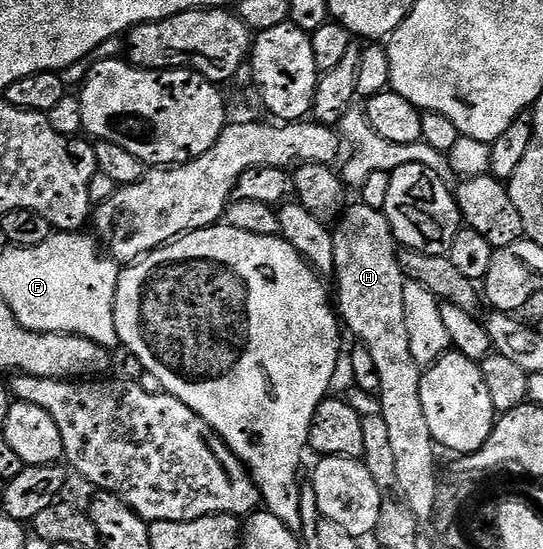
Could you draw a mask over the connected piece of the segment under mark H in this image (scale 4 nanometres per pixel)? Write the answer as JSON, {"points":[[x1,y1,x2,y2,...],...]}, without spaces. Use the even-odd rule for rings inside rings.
{"points":[[357,203,355,205,350,204,341,215,341,218,336,222,332,233,334,235,333,243,333,253,334,253,334,276,337,279,337,295,335,294,335,299,337,302,337,311,344,323,344,326,357,337,355,338,360,344,364,345,367,351,371,354,373,358,373,363,377,366,377,373,380,376,381,387,378,391,378,397,382,403,382,411,380,417,385,419,385,423,388,424,388,434,389,440,392,446,393,459,396,461,396,473,397,481,399,485,400,494,403,500,406,502,410,510,413,511,415,520,420,523,429,523,434,520,435,507,436,507,436,495,439,493,440,482,437,479,437,473,435,471,435,457,433,451,435,451,435,444,432,439,432,433,429,431,429,423,426,422,425,411,421,408,421,393,420,393,420,379,422,377,423,371,420,365,413,359,413,353,409,346,409,331,405,322,405,305,404,305,404,287,406,285,406,277,403,276,401,271,399,257,397,252,397,242,393,236,393,231,390,227,390,223,384,212,380,208,373,208,369,205,363,203]]}

